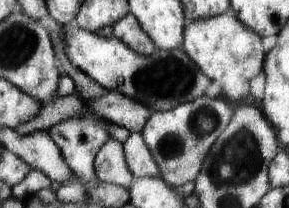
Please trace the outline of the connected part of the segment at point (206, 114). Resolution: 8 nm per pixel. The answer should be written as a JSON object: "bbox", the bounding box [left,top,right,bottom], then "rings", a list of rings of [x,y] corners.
{"bbox":[141,95,233,187],"rings":[[[207,95],[179,104],[168,111],[153,112],[141,133],[159,168],[161,178],[173,187],[193,182],[199,174],[206,154],[229,124],[233,112],[233,108],[223,96],[212,98]]]}

